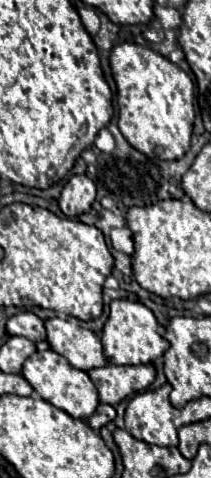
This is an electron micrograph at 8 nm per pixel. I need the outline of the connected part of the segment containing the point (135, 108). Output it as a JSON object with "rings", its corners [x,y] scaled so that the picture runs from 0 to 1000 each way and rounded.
{"rings":[[[564,92],[526,109],[526,146],[555,176],[555,218],[564,218],[564,272],[602,289],[630,310],[687,318],[687,326],[744,326],[763,335],[848,335],[905,305],[905,276],[915,276],[915,201],[924,180],[905,163],[782,117],[725,109],[716,100],[649,96],[649,92]]]}

